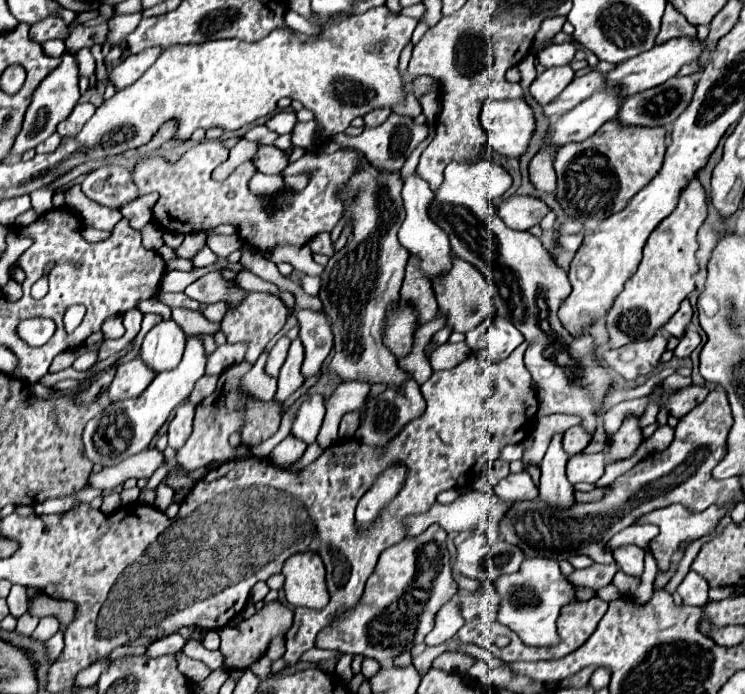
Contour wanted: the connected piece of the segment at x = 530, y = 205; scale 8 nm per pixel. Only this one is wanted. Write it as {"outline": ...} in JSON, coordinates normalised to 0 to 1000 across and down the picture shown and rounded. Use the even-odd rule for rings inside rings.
{"outline":[[[686,282],[672,288],[667,297],[667,311],[689,331],[710,331],[723,323],[726,314],[737,305],[734,294],[715,282]]]}

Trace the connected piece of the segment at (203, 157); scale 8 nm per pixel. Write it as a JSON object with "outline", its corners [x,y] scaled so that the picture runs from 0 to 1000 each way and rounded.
{"outline":[[[278,202],[262,207],[256,216],[251,216],[235,236],[221,233],[219,228],[192,228],[187,231],[179,259],[187,271],[187,280],[200,280],[203,274],[211,274],[216,285],[211,288],[205,300],[205,317],[219,329],[230,334],[272,334],[281,329],[289,329],[294,323],[315,323],[321,331],[321,343],[326,352],[340,354],[342,360],[364,360],[377,352],[391,354],[407,354],[428,334],[444,334],[447,326],[460,311],[460,291],[452,285],[452,274],[468,259],[468,254],[477,248],[482,233],[479,216],[452,216],[447,222],[420,222],[412,219],[399,233],[388,236],[380,245],[380,254],[391,251],[415,251],[415,265],[407,277],[377,277],[369,285],[372,308],[358,311],[356,297],[361,297],[361,285],[342,282],[334,277],[332,262],[345,248],[340,233],[321,236],[310,254],[305,254],[299,262],[289,262],[283,256],[286,245],[302,233],[307,225],[307,216],[294,202]]]}

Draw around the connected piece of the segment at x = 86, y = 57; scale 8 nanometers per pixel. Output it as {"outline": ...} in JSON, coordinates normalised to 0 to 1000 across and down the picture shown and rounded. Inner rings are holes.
{"outline":[[[109,69],[106,75],[101,75],[101,84],[103,84],[106,107],[119,112],[119,110],[128,104],[128,86],[125,86],[125,81],[119,78],[119,69]]]}

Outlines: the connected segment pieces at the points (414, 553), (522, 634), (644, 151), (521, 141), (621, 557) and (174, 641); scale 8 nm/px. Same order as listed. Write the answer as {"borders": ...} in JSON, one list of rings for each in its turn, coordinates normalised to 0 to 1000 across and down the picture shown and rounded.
{"borders":[[[[589,758],[573,761],[557,775],[544,775],[536,784],[519,790],[495,830],[487,853],[487,865],[471,882],[455,885],[455,893],[444,905],[434,905],[426,934],[452,937],[460,942],[482,942],[506,954],[528,951],[533,942],[565,928],[581,908],[584,885],[605,865],[616,844],[605,830],[600,767]]],[[[705,804],[697,824],[672,830],[667,836],[667,847],[672,847],[672,899],[686,905],[707,931],[742,931],[750,925],[745,893],[750,890],[750,879],[772,865],[772,844],[761,839],[761,833],[750,824],[750,810],[740,804]]],[[[826,173],[809,179],[799,196],[750,213],[742,242],[748,248],[748,288],[766,314],[809,317],[839,300],[885,248],[893,225],[895,184],[834,182]]],[[[699,141],[697,144],[654,144],[648,150],[646,179],[656,196],[659,213],[667,216],[670,222],[686,225],[686,228],[697,228],[707,216],[707,207],[710,207],[715,187],[718,187],[715,159]]],[[[836,787],[823,793],[823,804],[831,813],[834,824],[844,830],[860,830],[863,827],[863,801],[866,795],[852,787]]],[[[230,914],[219,922],[211,922],[200,931],[197,937],[197,945],[219,945],[219,942],[240,942],[246,939],[246,931],[248,931],[248,919],[240,916],[240,914]]]]}

